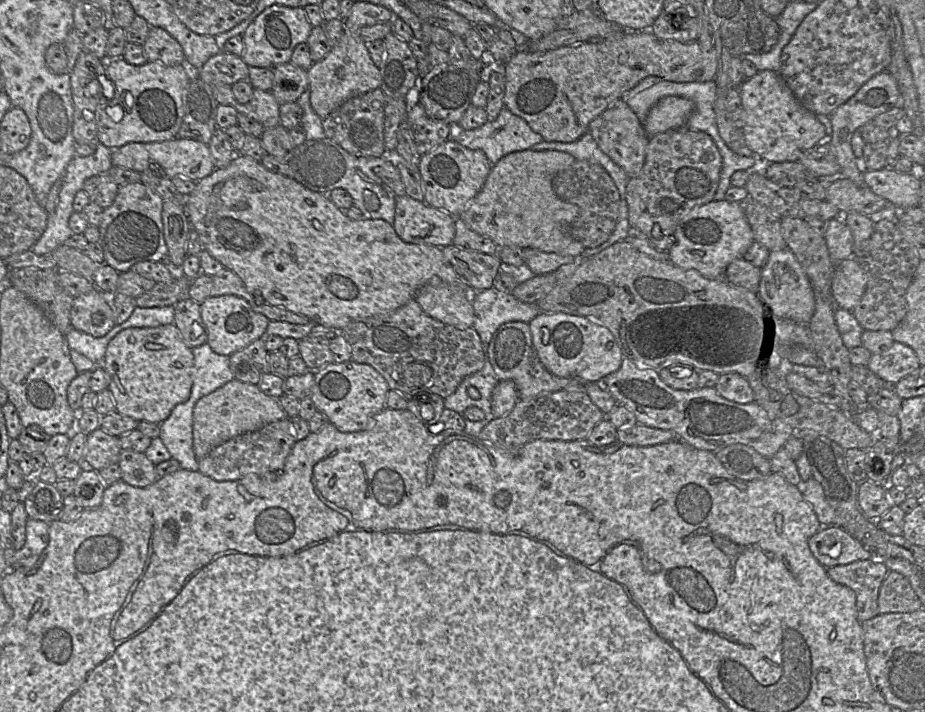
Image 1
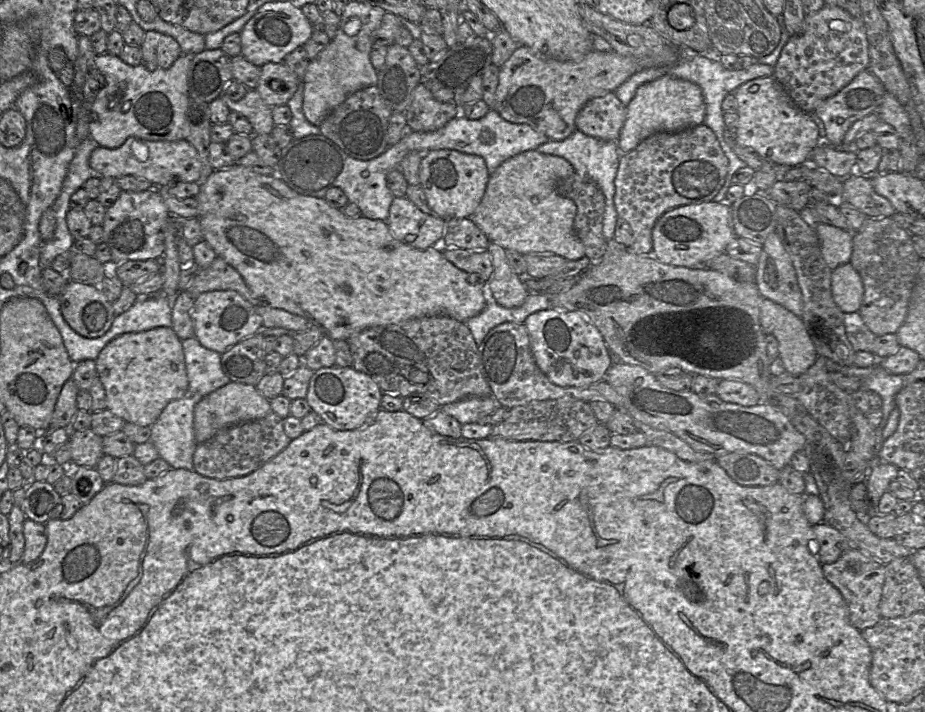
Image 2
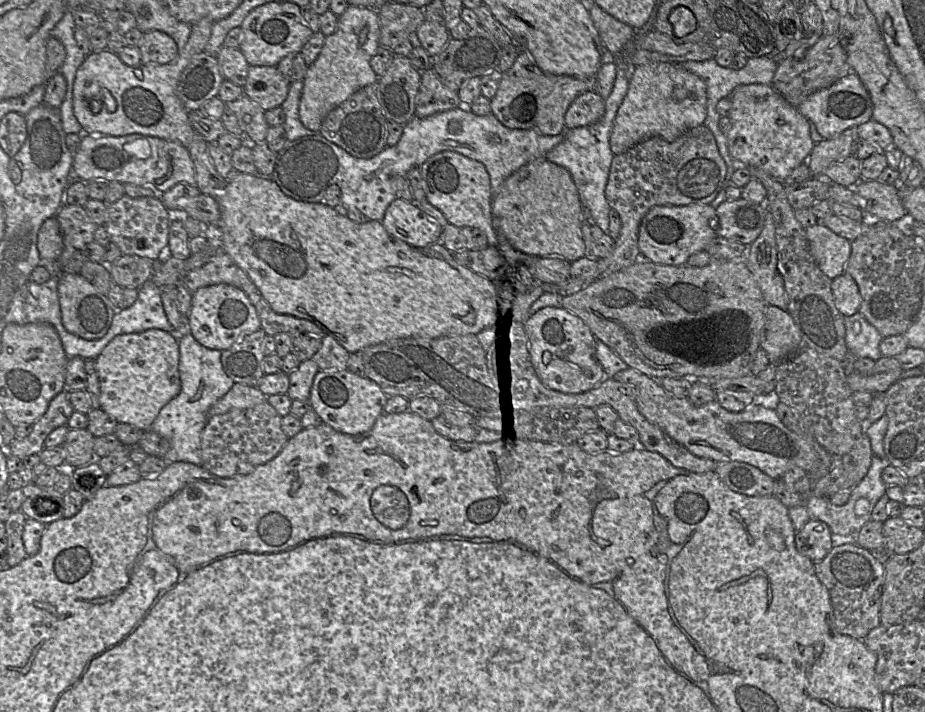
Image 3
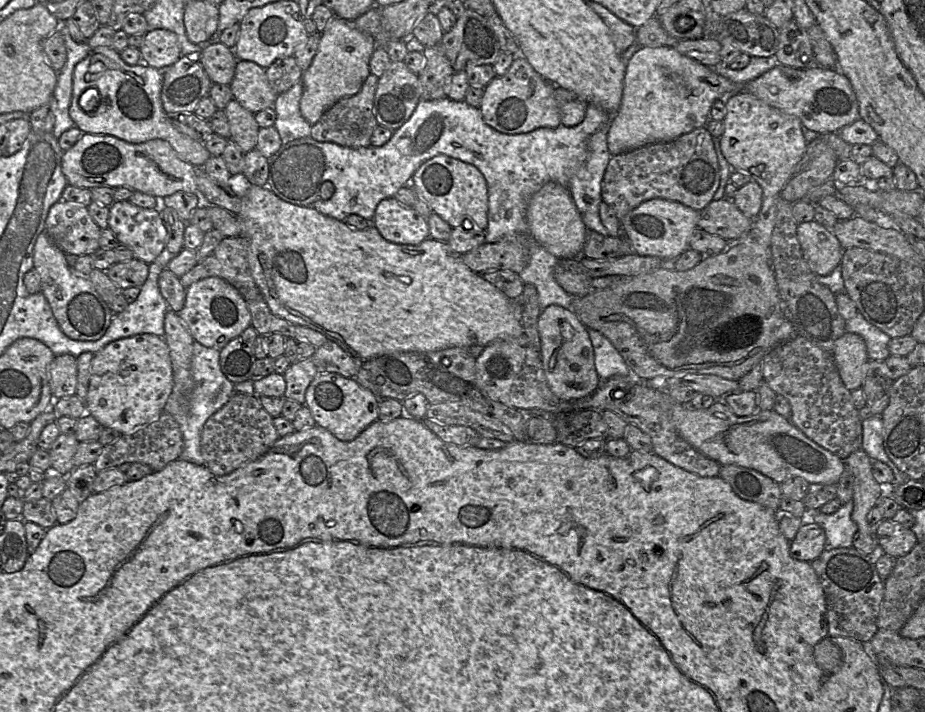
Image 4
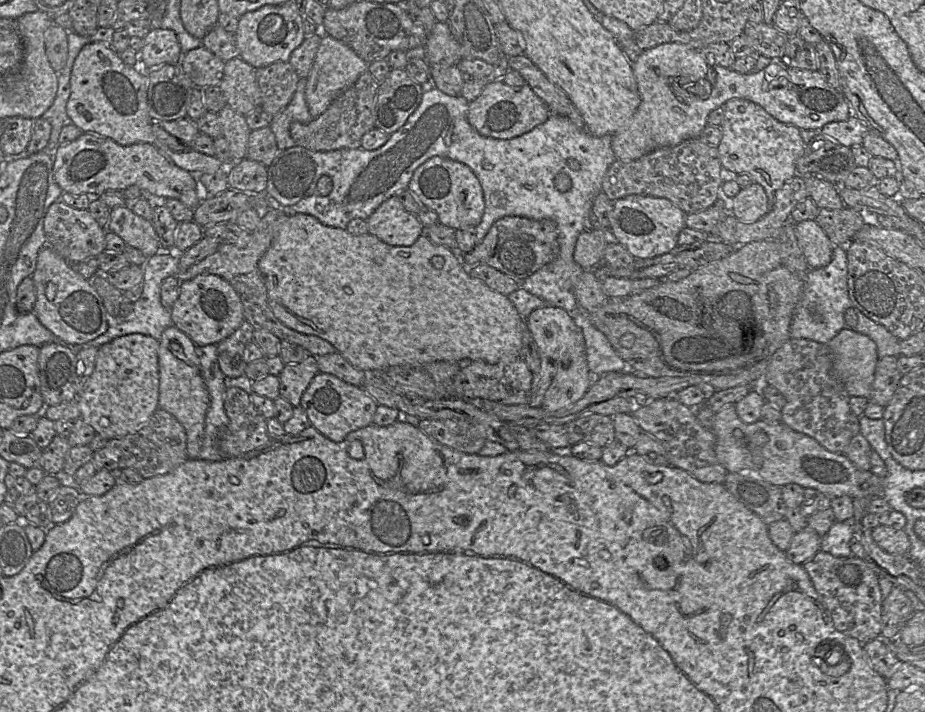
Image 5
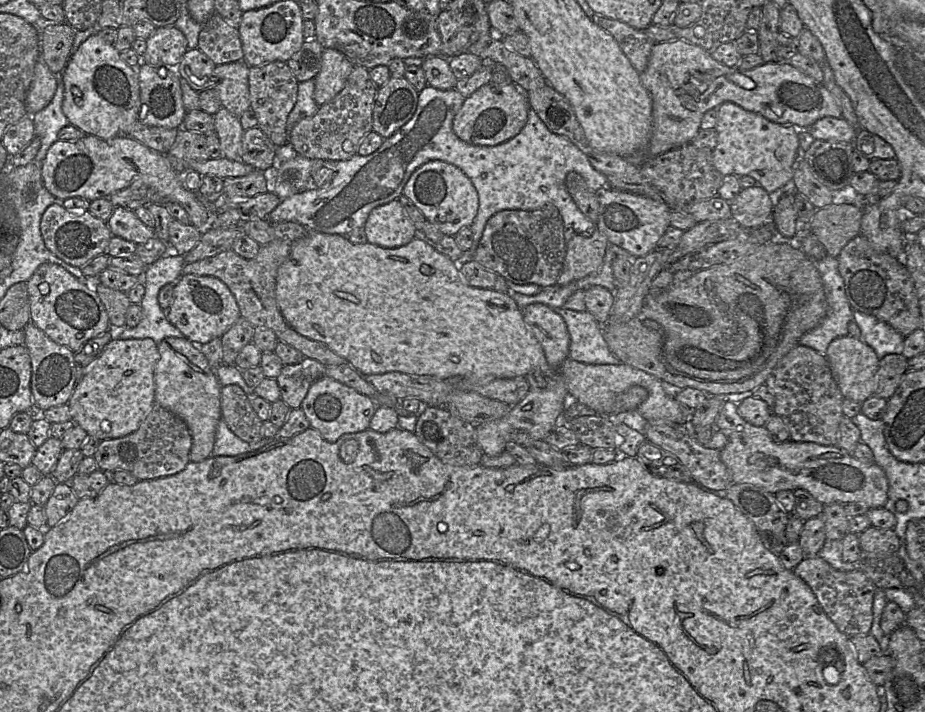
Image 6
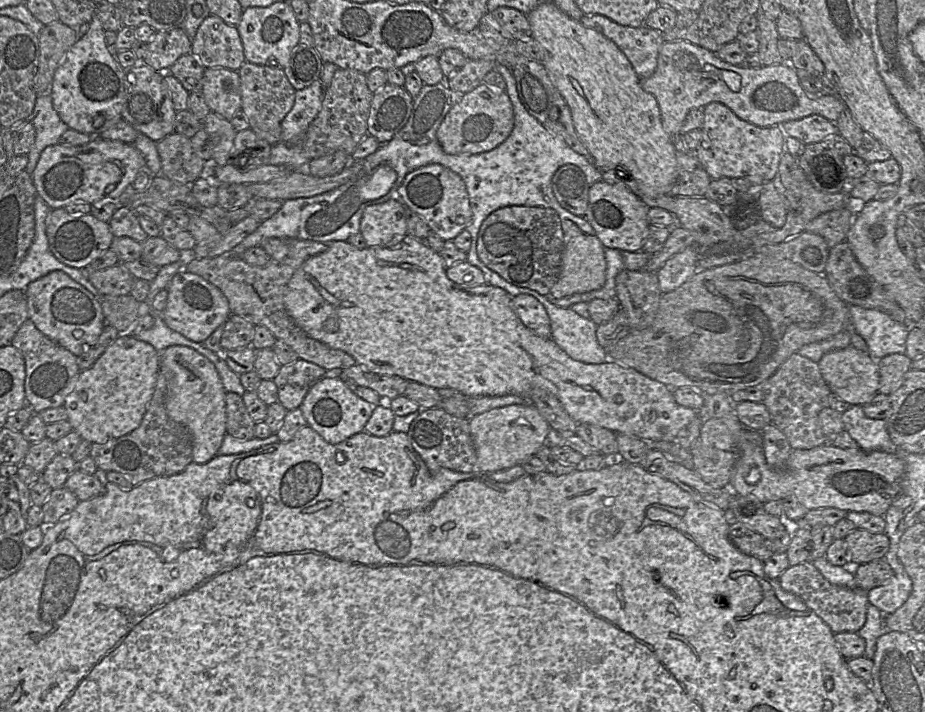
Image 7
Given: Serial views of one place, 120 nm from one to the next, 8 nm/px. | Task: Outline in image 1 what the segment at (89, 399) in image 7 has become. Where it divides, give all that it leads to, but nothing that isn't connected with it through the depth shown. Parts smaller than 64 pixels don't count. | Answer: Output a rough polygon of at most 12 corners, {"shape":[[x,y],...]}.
{"shape":[[133,327],[101,365],[115,411],[161,424],[186,402],[193,348]]}

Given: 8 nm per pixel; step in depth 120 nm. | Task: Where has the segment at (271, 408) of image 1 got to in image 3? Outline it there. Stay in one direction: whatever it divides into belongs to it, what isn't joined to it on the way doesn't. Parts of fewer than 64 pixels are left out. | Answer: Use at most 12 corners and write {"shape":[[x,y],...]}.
{"shape":[[234,383],[209,410],[208,420],[267,400],[258,387]]}

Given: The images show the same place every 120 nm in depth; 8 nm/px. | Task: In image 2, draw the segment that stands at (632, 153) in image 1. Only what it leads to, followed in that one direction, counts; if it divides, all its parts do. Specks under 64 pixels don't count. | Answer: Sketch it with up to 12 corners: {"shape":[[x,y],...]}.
{"shape":[[615,92],[588,101],[576,129],[617,142],[627,110]]}

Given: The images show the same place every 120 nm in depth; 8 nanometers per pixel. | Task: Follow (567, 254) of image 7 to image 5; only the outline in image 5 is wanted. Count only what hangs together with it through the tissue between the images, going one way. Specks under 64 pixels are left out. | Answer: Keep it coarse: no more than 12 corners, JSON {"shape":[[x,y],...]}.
{"shape":[[602,229],[583,231],[574,260],[584,270],[602,264],[607,245]]}

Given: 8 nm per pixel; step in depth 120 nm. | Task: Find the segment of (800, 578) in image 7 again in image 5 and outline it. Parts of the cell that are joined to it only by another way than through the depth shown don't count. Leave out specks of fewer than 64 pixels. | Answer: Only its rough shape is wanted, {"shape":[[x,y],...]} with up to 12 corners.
{"shape":[[819,550],[802,565],[838,631],[881,637],[879,578]]}

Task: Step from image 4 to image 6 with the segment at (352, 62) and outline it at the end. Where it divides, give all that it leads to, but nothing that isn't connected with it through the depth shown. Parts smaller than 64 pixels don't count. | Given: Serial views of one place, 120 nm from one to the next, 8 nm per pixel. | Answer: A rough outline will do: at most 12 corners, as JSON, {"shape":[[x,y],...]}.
{"shape":[[323,48],[314,100],[321,106],[345,87],[354,64]]}

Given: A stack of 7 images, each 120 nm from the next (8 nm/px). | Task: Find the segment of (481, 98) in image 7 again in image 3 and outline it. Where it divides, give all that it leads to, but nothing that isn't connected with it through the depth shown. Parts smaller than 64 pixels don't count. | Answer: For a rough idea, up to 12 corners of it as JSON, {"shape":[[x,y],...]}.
{"shape":[[520,49],[490,100],[507,128],[545,135],[596,76],[543,72]]}

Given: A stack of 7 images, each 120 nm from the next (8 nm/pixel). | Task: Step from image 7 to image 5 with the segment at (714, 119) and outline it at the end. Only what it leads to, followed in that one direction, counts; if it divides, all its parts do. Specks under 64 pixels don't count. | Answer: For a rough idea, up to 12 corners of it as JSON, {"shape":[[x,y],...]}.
{"shape":[[745,99],[722,107],[723,171],[761,185],[770,211],[797,175],[800,129]]}

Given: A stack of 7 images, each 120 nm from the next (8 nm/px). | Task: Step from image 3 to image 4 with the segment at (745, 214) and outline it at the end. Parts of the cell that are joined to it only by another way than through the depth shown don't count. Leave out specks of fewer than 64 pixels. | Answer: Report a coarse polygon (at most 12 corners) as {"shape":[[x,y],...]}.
{"shape":[[731,200],[700,211],[698,228],[725,240],[745,239],[753,226]]}

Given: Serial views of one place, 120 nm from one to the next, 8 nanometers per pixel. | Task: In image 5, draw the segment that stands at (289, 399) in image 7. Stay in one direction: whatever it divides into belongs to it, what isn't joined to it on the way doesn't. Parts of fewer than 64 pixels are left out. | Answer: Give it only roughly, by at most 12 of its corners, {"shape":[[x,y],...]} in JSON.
{"shape":[[313,355],[285,364],[278,375],[280,397],[300,406],[318,373]]}

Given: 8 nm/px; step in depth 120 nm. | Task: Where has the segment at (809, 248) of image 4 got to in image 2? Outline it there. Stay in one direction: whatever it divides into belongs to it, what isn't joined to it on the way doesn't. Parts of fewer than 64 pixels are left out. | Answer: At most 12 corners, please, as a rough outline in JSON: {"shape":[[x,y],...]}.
{"shape":[[820,224],[816,232],[831,270],[850,262],[852,231]]}

